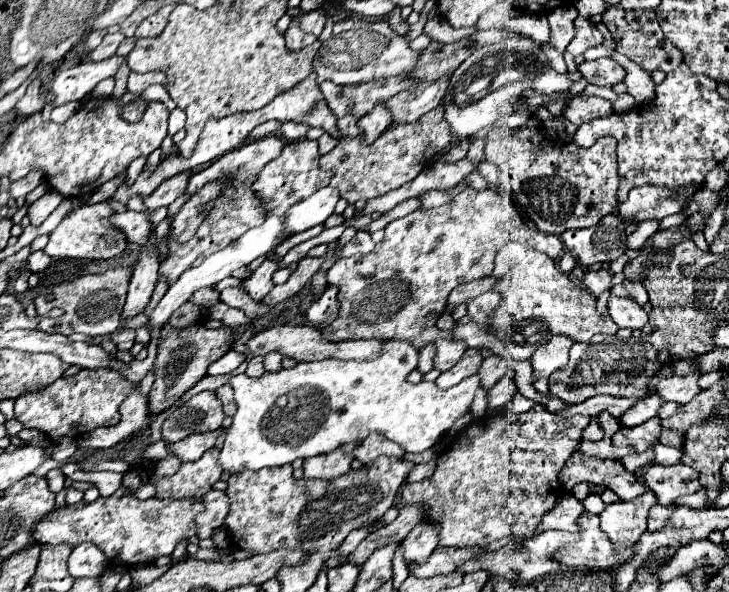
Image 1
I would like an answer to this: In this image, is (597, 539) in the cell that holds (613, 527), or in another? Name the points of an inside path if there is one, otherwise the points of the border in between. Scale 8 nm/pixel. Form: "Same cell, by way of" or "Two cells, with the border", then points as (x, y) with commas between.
Two cells, with the border (599, 515), (601, 530), (607, 534), (614, 549), (630, 549), (631, 546), (635, 546)

